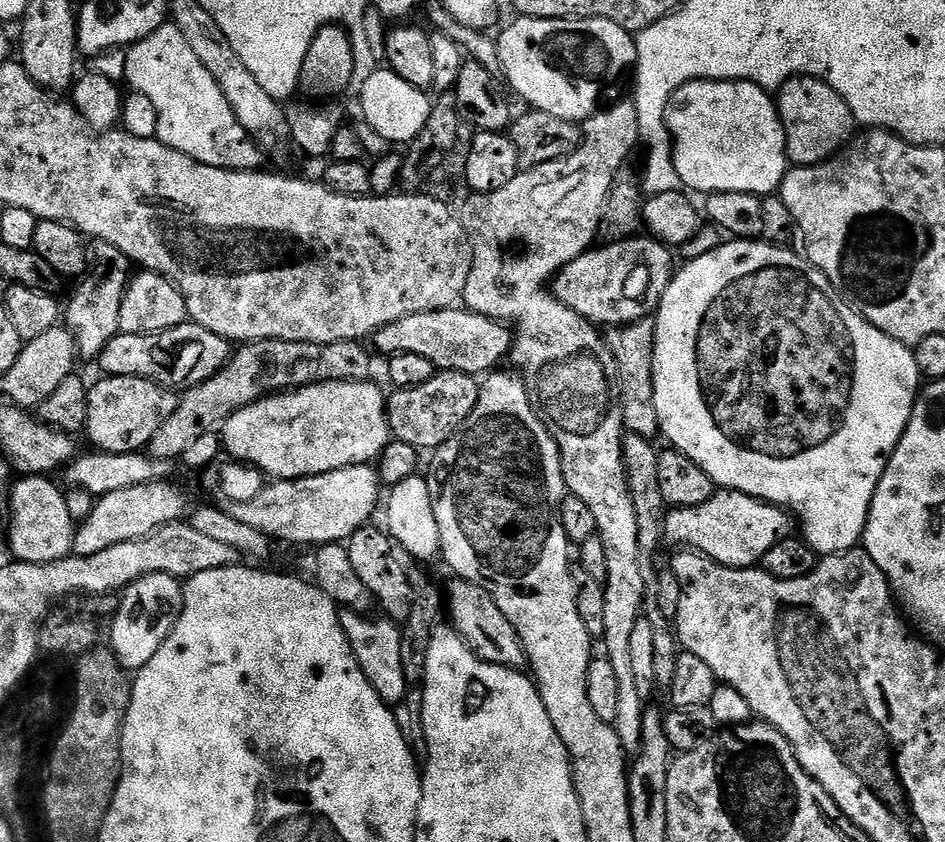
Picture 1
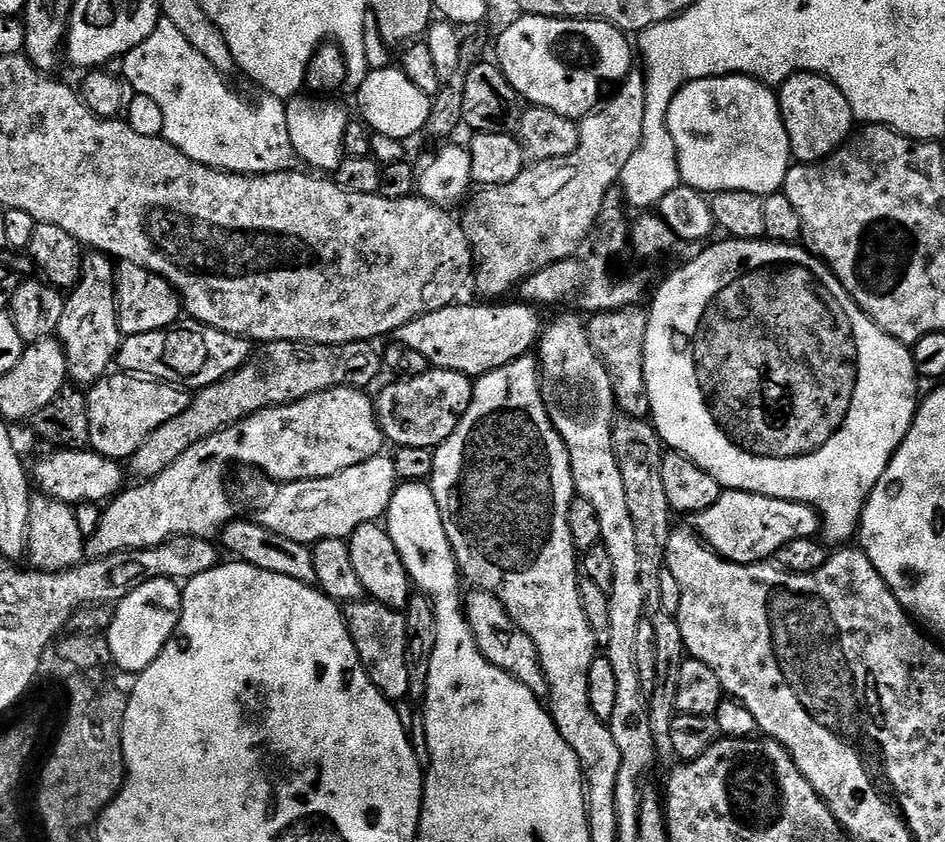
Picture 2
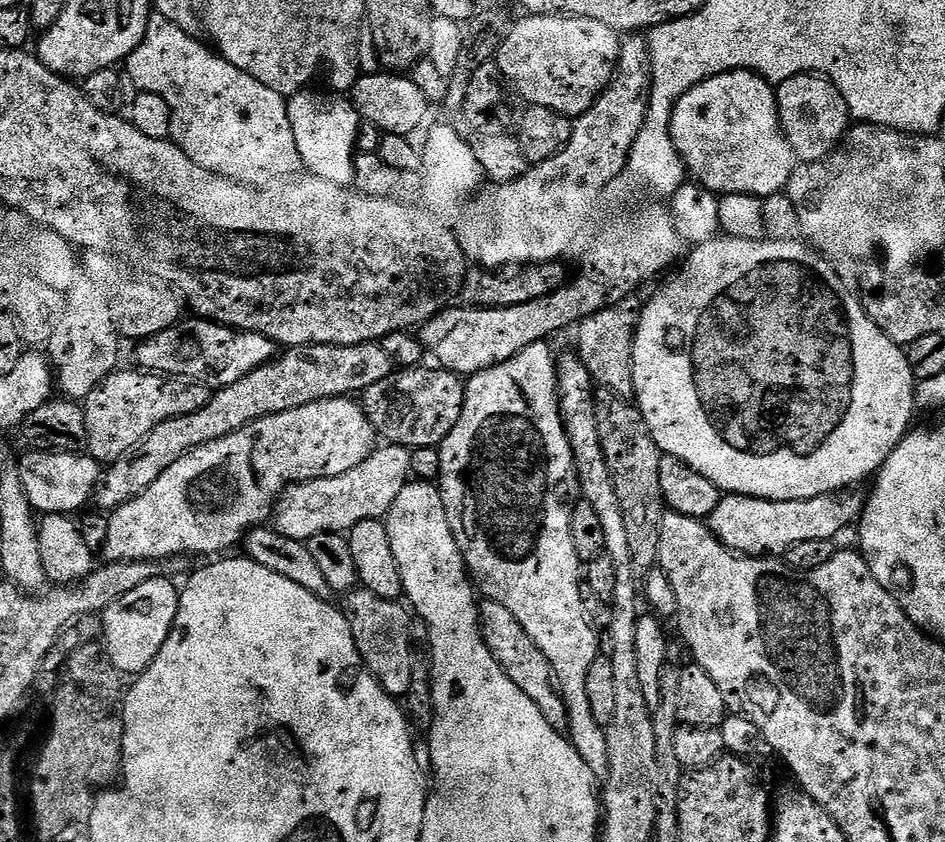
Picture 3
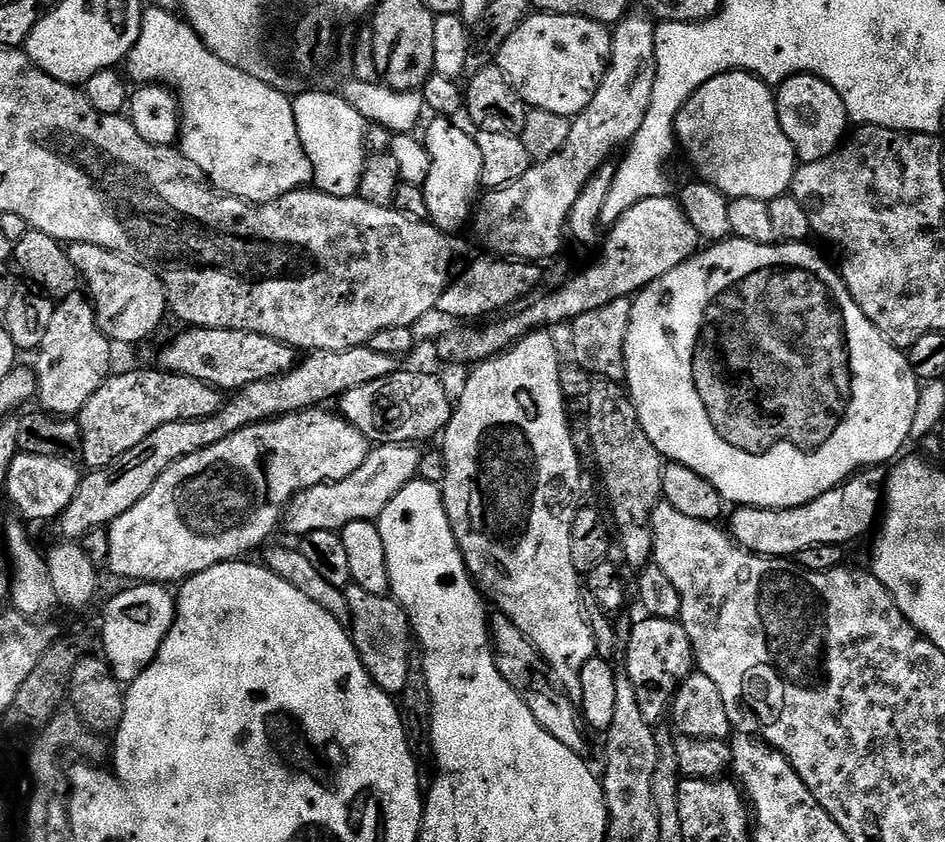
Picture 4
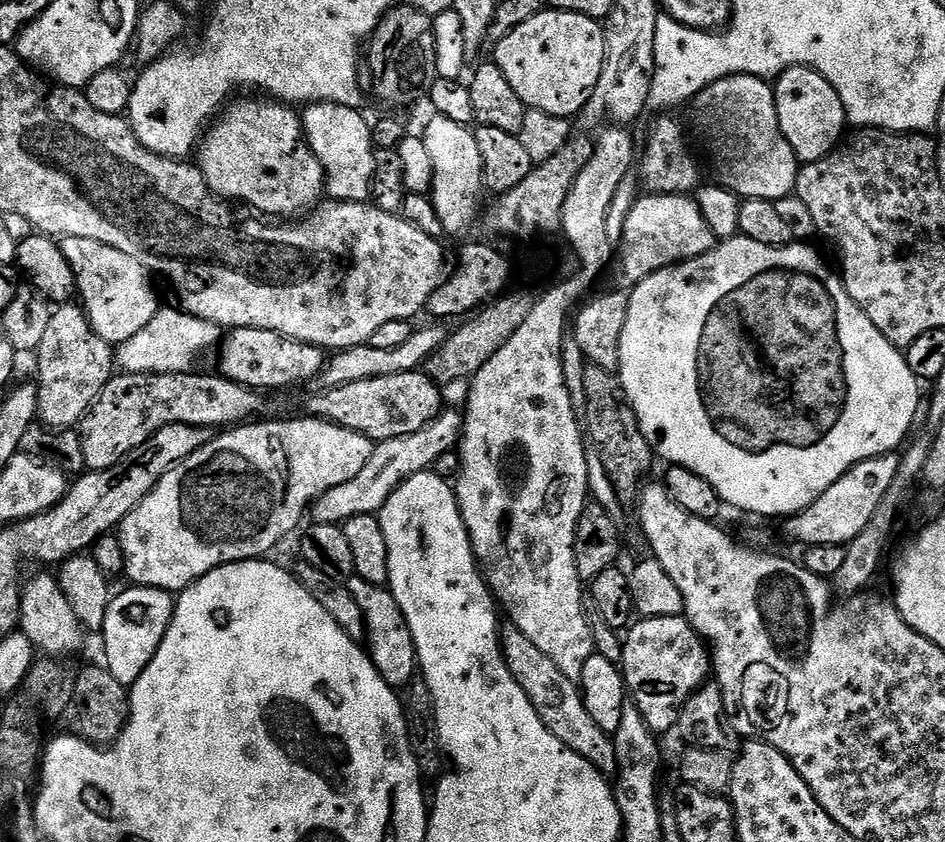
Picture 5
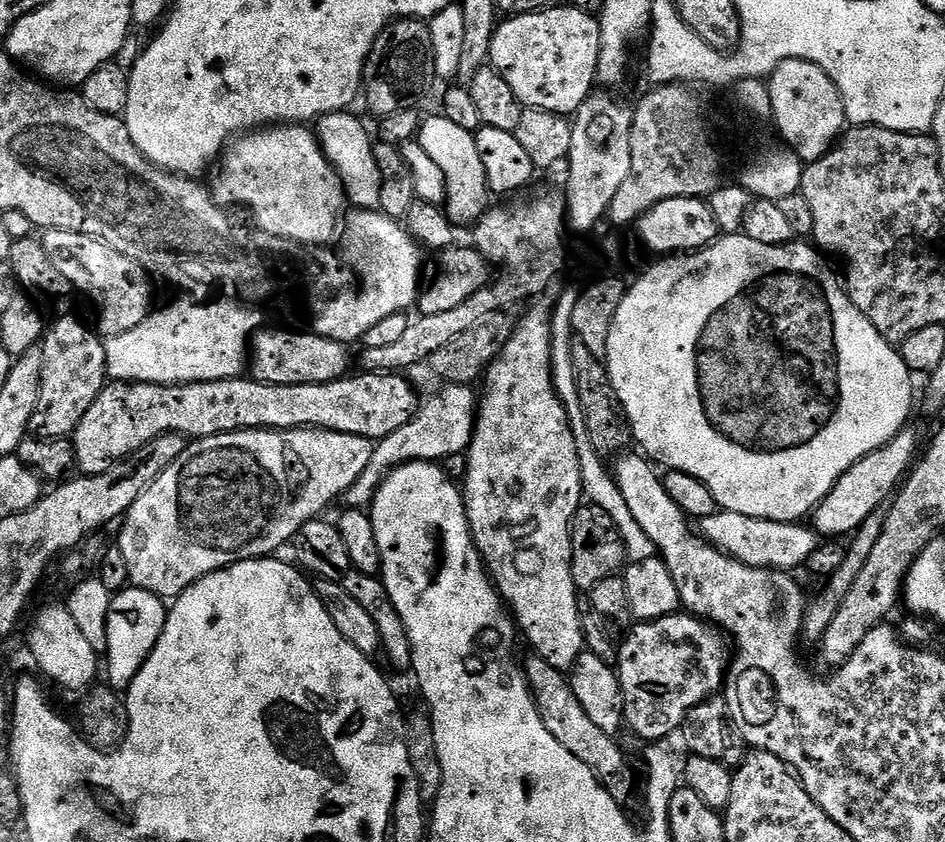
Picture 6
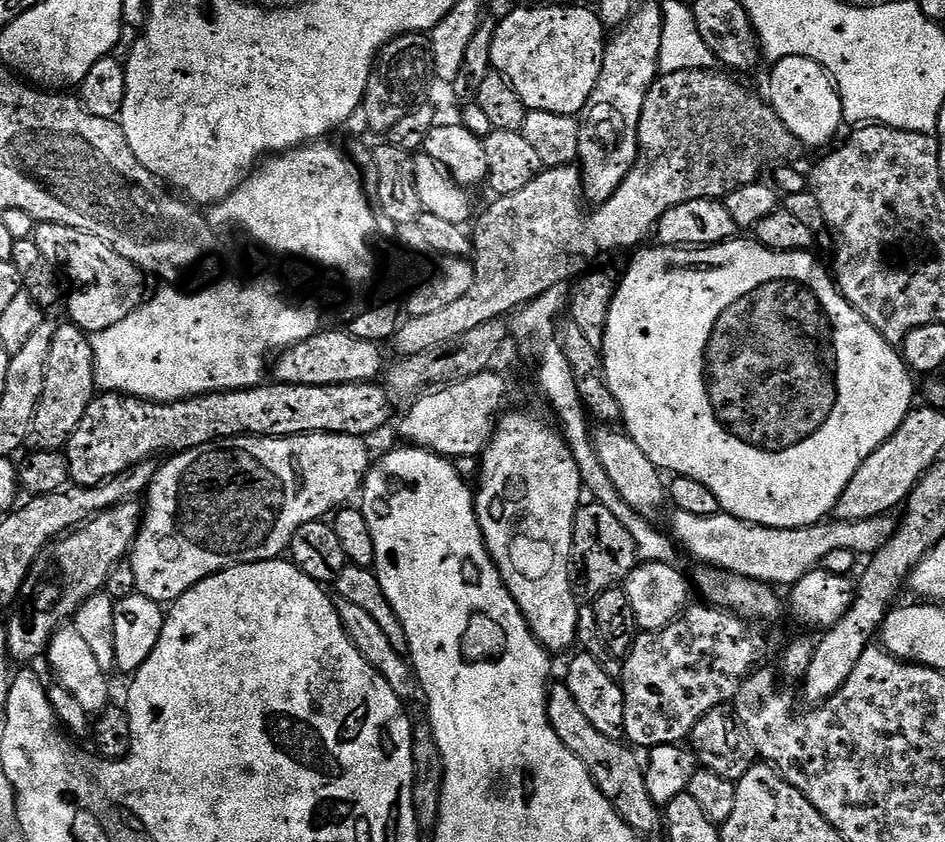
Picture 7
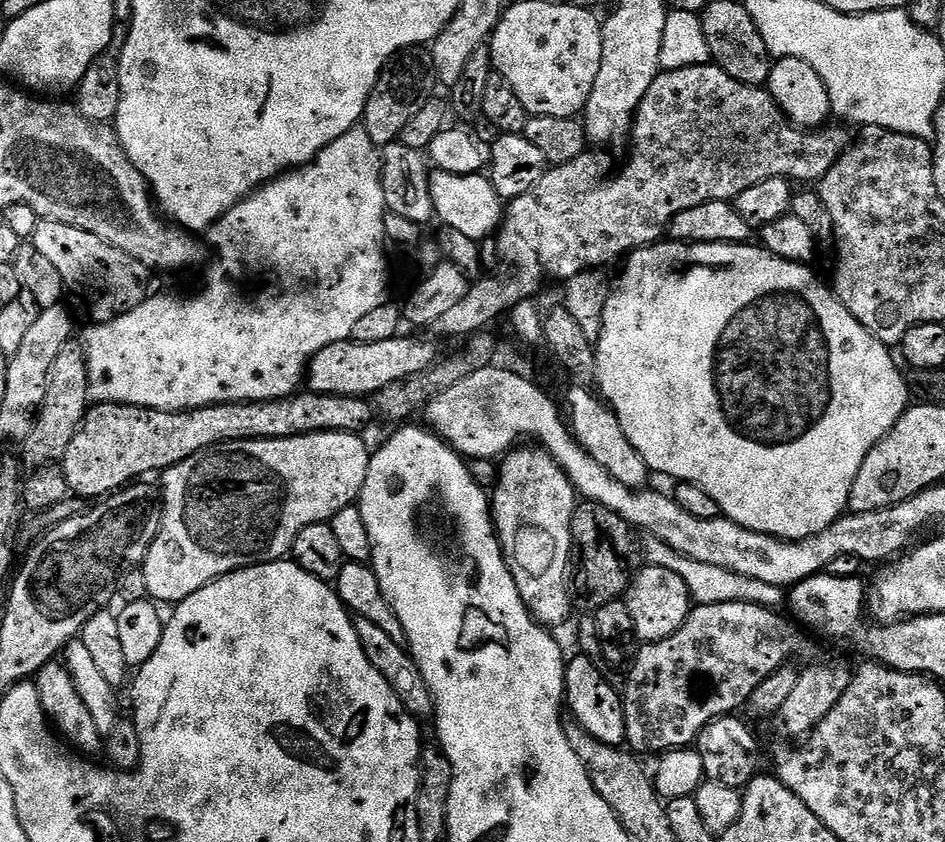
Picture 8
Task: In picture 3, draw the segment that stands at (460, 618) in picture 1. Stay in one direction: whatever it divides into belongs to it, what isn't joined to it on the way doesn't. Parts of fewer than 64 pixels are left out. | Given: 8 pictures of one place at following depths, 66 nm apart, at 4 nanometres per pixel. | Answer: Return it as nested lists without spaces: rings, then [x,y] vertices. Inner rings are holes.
[[[485,599],[480,604],[480,629],[484,635],[484,645],[488,647],[493,658],[504,667],[510,682],[514,682],[514,686],[518,686],[518,690],[522,690],[522,694],[526,694],[526,698],[530,698],[530,702],[534,702],[534,706],[542,710],[542,718],[546,718],[550,726],[554,726],[559,732],[567,733],[568,711],[554,683],[550,662],[546,662],[546,654],[542,654],[538,646],[534,646],[534,638],[530,638],[530,634],[522,630],[518,618],[514,618],[514,614],[506,610],[506,606]]]

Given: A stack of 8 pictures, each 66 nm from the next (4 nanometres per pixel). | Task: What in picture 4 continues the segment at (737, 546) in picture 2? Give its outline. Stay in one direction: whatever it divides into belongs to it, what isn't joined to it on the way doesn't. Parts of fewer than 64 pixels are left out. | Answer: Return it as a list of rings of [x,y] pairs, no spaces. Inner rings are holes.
[[[873,466],[849,476],[844,483],[826,494],[793,508],[749,508],[740,506],[732,516],[730,535],[741,548],[758,556],[796,558],[809,546],[839,544],[848,546],[851,540],[864,536],[873,528],[882,508],[886,491],[886,472]]]

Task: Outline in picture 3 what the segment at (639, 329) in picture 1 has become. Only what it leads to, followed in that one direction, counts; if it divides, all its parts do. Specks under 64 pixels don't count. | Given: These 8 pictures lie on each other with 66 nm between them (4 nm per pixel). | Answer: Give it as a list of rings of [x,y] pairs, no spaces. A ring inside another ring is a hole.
[[[629,298],[609,308],[598,310],[598,314],[590,314],[575,329],[576,348],[581,362],[592,375],[593,381],[601,388],[609,388],[614,394],[625,398],[635,397],[634,342],[636,341],[636,326],[638,323],[638,304],[635,299]]]

